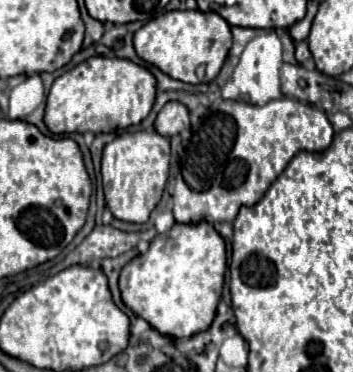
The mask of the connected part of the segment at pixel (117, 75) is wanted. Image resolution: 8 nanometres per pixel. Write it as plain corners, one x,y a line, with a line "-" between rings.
93,56
81,64
77,64
73,70
61,74
55,78
49,96
47,96
47,108
45,108
45,124
53,134
71,134
71,132
117,132
125,130
133,124
139,124
153,108
157,92
157,80
155,76
145,68
131,60
123,58
105,58
105,56

